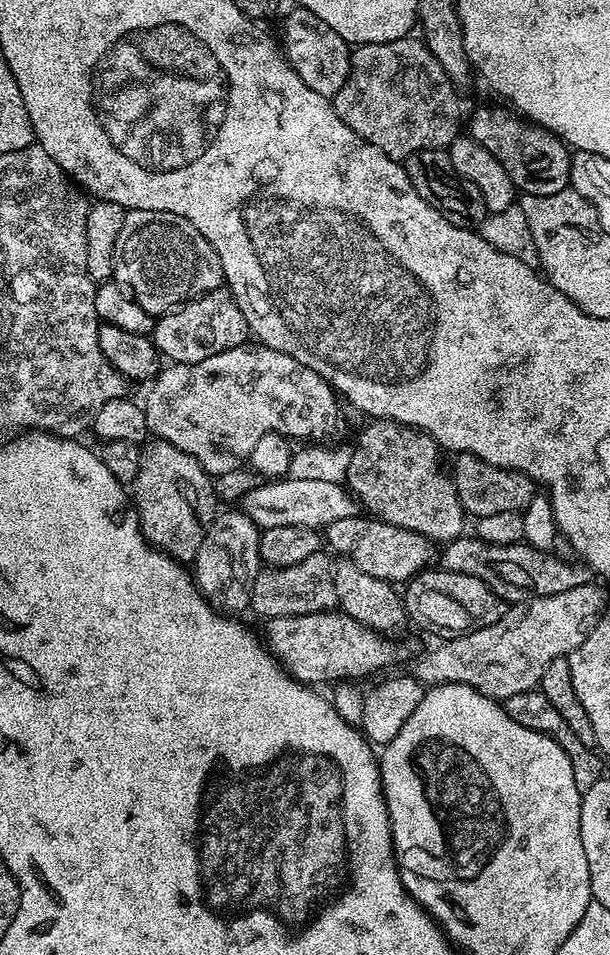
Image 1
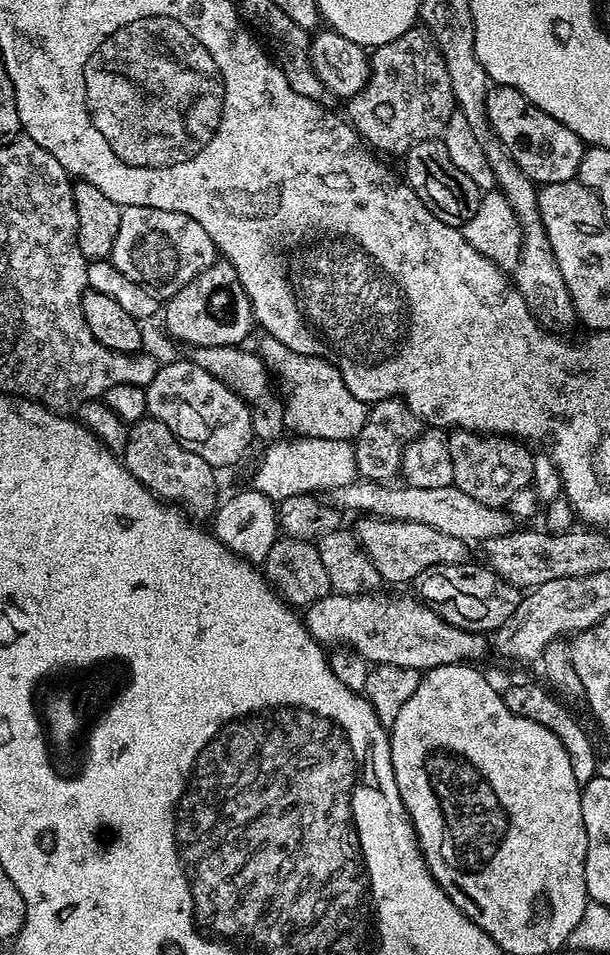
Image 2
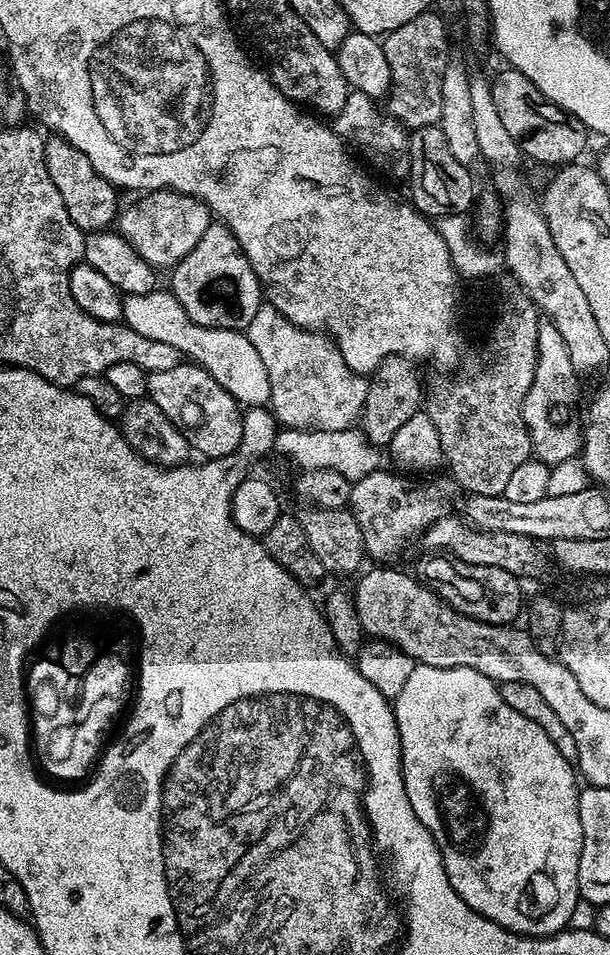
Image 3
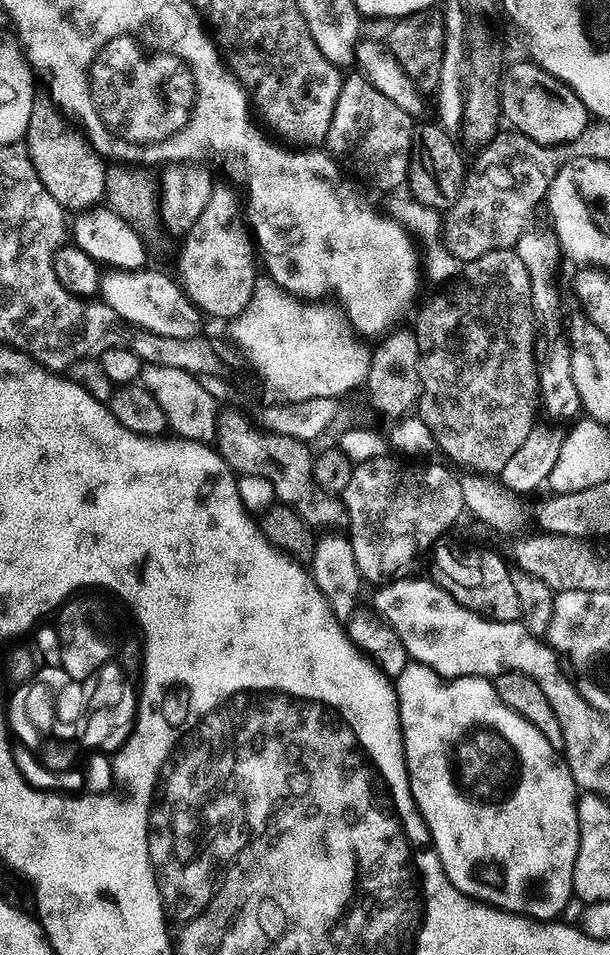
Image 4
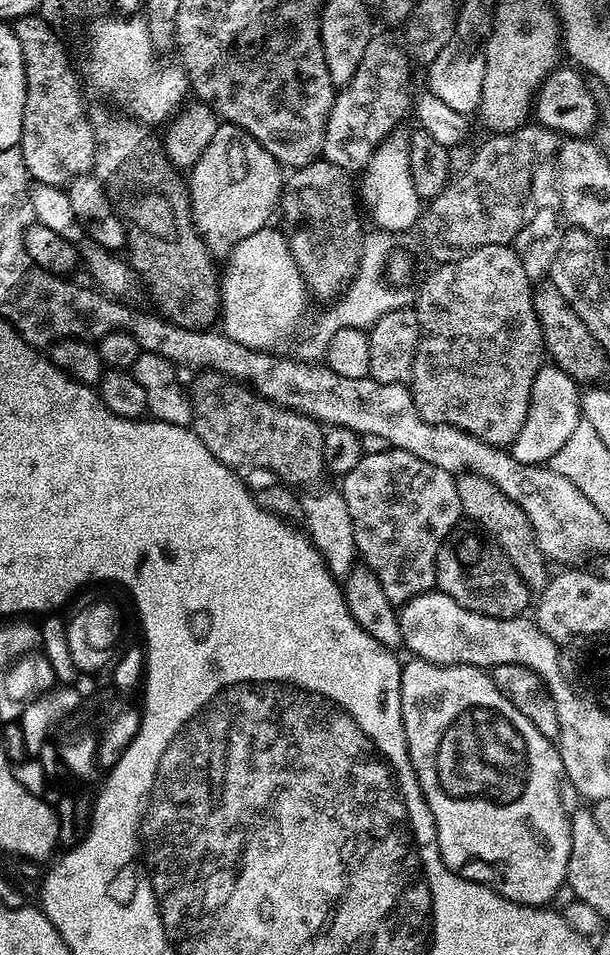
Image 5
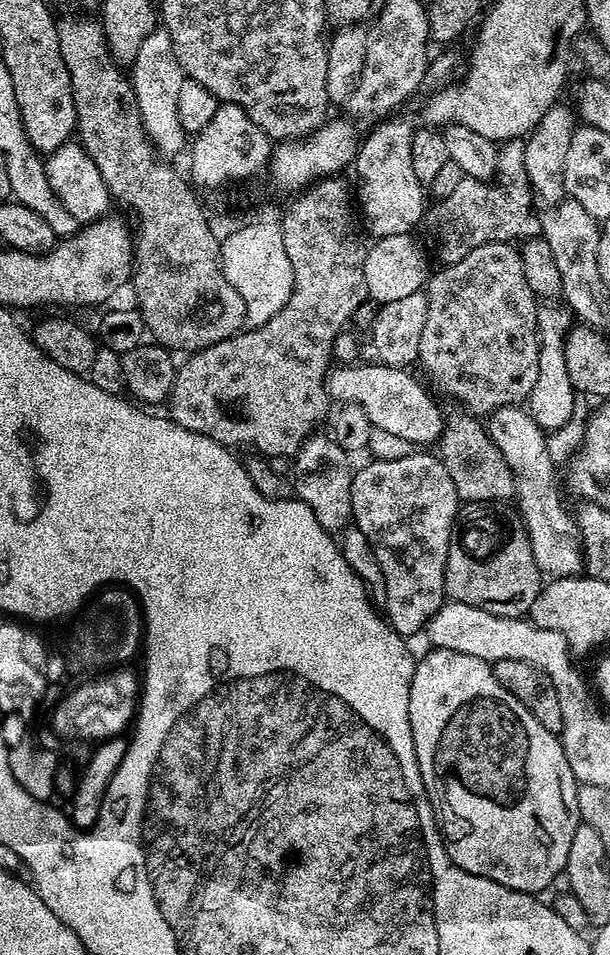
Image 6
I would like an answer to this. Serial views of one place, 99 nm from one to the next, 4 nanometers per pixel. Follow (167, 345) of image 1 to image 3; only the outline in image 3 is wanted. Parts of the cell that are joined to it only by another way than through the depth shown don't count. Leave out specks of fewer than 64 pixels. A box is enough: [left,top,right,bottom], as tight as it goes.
[170,222,262,330]

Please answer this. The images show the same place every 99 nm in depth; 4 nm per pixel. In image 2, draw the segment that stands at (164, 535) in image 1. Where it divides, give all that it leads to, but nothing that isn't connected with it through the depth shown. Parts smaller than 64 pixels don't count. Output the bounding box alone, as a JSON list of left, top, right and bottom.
[122,418,217,522]

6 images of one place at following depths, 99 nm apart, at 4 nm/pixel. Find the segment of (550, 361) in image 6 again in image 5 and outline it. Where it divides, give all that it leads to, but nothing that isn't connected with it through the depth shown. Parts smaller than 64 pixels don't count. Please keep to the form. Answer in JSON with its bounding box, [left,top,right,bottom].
[510,363,582,465]

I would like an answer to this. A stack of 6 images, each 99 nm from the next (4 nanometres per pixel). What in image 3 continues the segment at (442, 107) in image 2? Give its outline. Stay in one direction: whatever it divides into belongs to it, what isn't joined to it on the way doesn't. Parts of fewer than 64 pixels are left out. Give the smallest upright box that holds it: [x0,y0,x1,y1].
[383,10,450,128]

